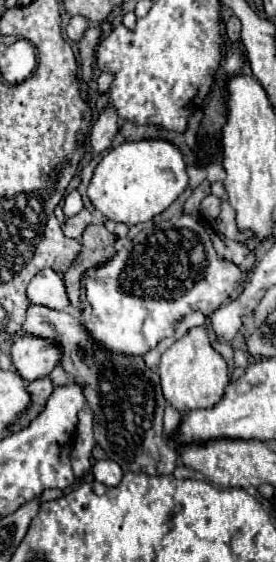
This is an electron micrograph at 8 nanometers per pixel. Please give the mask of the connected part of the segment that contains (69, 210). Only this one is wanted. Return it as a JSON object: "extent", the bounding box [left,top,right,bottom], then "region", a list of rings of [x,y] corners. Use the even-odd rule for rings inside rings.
{"extent":[64,195,82,217],"region":[[[66,195],[66,199],[64,199],[64,215],[72,217],[72,215],[76,215],[80,211],[82,211],[80,195]]]}

